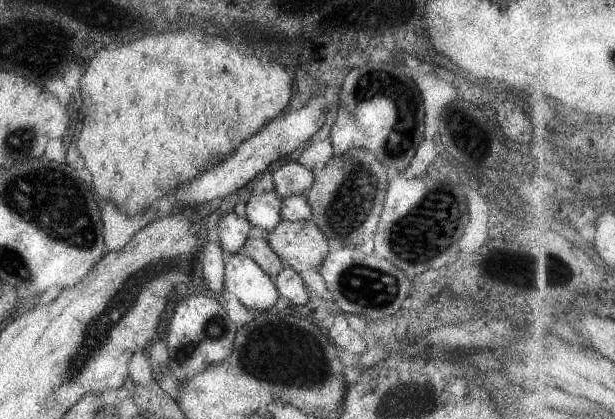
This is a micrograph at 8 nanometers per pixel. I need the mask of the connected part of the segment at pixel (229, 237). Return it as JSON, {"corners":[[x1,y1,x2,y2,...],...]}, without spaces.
{"corners":[[234,212,223,216,217,226,218,243,223,252,227,255,238,253,248,238,251,226,247,218]]}

